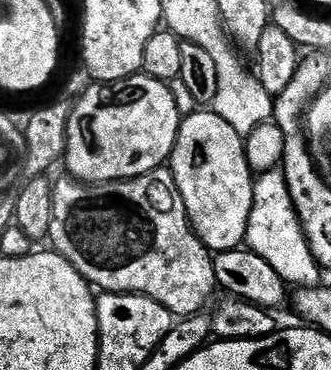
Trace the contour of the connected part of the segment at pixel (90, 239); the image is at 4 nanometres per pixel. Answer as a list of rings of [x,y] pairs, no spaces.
[[[167,165],[158,167],[156,171],[150,171],[141,177],[126,179],[119,183],[86,184],[80,183],[78,179],[63,177],[60,183],[56,182],[54,184],[52,193],[52,225],[49,243],[54,250],[59,252],[59,255],[65,257],[75,269],[83,274],[83,278],[88,283],[95,286],[98,290],[110,294],[144,295],[161,305],[165,305],[165,309],[169,309],[171,314],[176,317],[190,317],[200,314],[206,308],[203,306],[210,301],[211,294],[217,291],[215,260],[212,252],[208,251],[201,240],[195,236],[195,231],[191,228],[191,223],[187,219],[185,201],[177,189],[170,166]]]

